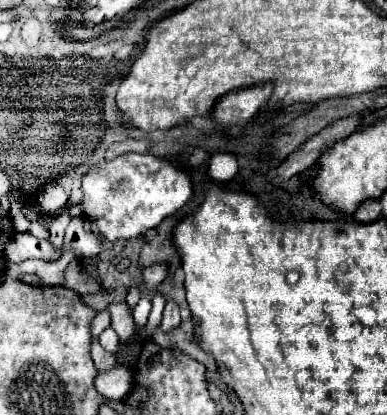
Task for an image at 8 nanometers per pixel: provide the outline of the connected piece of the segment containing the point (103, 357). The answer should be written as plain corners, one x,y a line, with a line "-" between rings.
96,337
92,339
92,359
94,359
94,365
98,367
98,371
108,371
108,369
120,367
120,361
118,361
112,353
108,353
108,351
98,343

